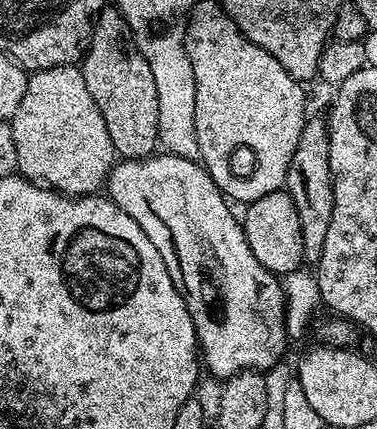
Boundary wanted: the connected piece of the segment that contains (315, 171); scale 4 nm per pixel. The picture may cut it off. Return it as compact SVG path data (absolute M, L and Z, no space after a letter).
M306 118L299 145L289 162L285 174L284 190L288 191L295 209L299 213L299 223L303 233L304 262L316 265L321 262L323 241L327 241L327 229L333 216L333 178L331 177L331 157L329 156L329 124L324 118Z

